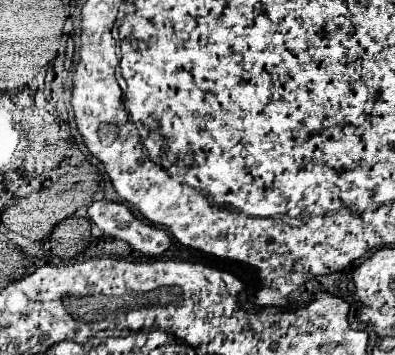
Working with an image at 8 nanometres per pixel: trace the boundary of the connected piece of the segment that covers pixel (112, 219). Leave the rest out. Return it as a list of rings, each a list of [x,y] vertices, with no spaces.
[[[99,199],[91,203],[91,207],[87,209],[87,217],[105,235],[127,241],[133,249],[141,251],[147,257],[159,257],[169,249],[167,231],[135,219],[127,205]]]

